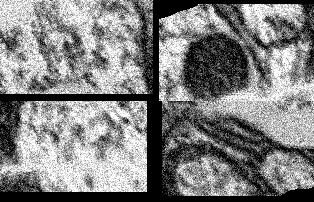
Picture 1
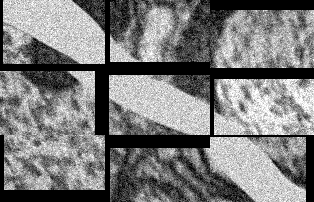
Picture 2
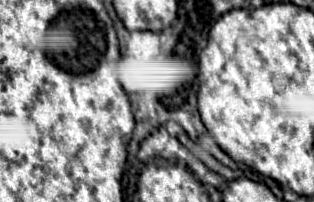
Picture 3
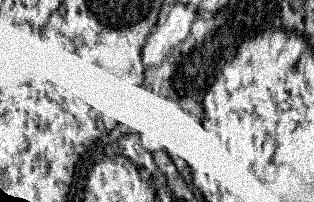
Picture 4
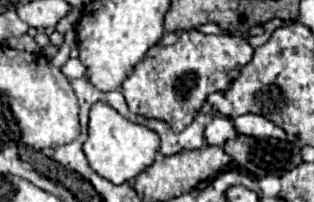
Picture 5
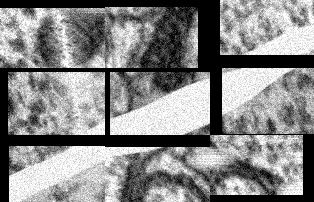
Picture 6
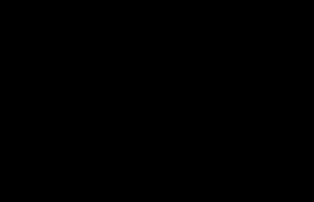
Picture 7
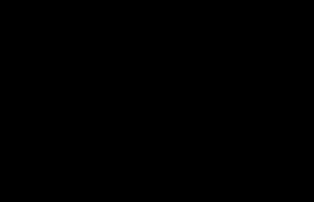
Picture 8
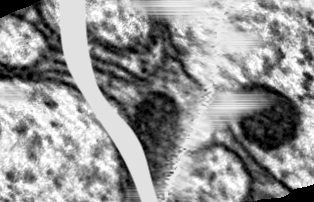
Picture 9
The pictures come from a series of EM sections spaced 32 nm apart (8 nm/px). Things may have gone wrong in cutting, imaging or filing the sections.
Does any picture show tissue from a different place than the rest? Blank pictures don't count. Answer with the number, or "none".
5

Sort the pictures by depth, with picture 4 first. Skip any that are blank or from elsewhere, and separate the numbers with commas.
4, 2, 6, 3, 1, 9

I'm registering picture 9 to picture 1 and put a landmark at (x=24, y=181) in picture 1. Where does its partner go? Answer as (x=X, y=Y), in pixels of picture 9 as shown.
(x=139, y=112)

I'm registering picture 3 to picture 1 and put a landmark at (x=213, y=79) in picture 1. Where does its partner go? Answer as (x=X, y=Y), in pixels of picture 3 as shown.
(x=70, y=51)

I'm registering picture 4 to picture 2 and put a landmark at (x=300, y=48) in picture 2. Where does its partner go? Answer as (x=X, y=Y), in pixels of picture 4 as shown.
(x=306, y=104)

